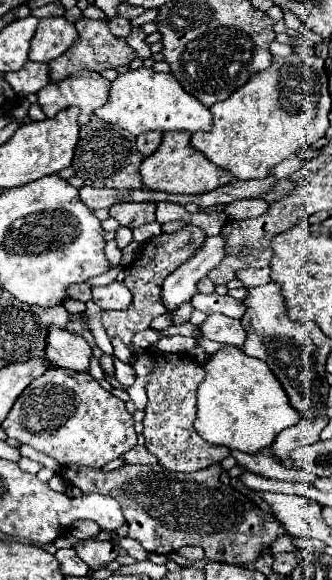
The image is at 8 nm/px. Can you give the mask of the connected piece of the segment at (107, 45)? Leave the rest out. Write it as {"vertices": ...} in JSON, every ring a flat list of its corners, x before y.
{"vertices":[[80,18,76,22,76,30,78,30,78,42,74,42,74,46,70,50,66,50,62,56,54,58,50,62,50,80,52,82,60,82,62,78,80,72,80,70,94,70,94,72,102,72,106,68,118,68,118,66,128,66,136,54,134,50,128,46,126,38,118,38,110,32,108,28,108,20,88,20,88,18]]}

